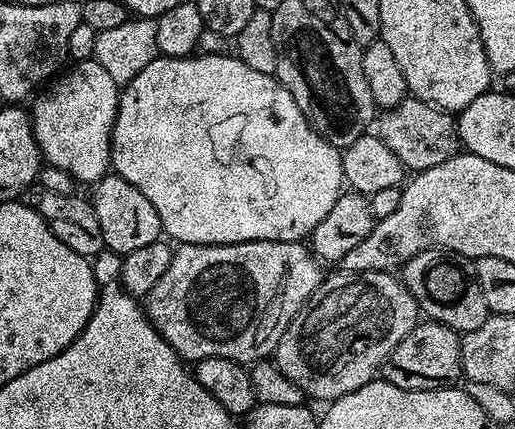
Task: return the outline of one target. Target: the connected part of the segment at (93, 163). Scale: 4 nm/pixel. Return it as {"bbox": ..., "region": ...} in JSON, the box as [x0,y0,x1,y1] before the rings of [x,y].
{"bbox":[29,59,121,183],"region":[[[93,59],[74,62],[73,68],[75,70],[72,73],[64,72],[58,79],[52,80],[30,102],[32,103],[29,105],[31,129],[35,132],[35,142],[39,144],[42,160],[46,164],[48,161],[53,168],[60,169],[61,172],[68,173],[79,181],[94,183],[102,179],[111,169],[111,136],[115,126],[115,116],[119,110],[121,86],[113,83],[113,78],[107,74],[105,67],[101,67],[101,63]]]}

